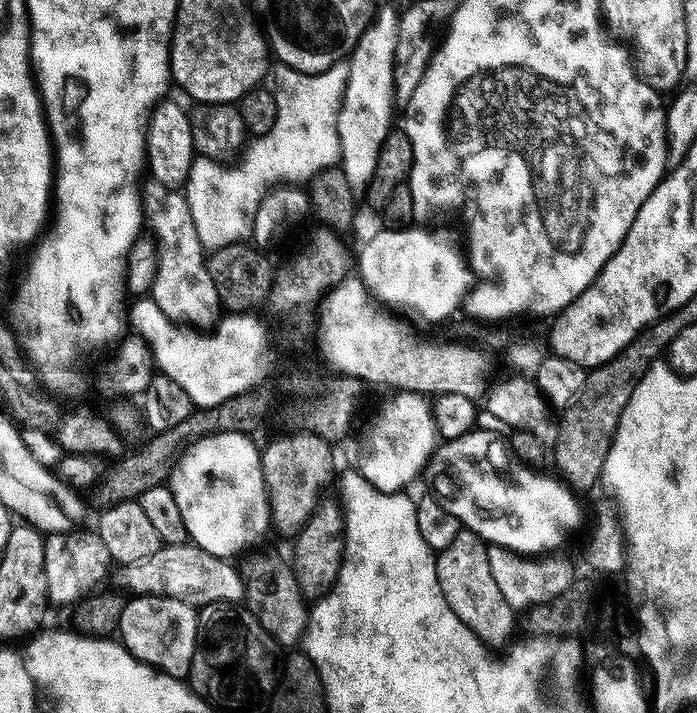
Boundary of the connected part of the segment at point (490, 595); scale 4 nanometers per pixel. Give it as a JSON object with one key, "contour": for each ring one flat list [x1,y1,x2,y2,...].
{"contour":[[461,527,460,533,455,536,454,542,446,546,446,550,435,553,436,573,438,574,438,586,454,614,466,622,466,626,489,646,509,643,508,635,512,632,512,616,514,609,502,598,502,590,498,590,498,582,494,582,494,573,490,570,489,545,471,527]]}

